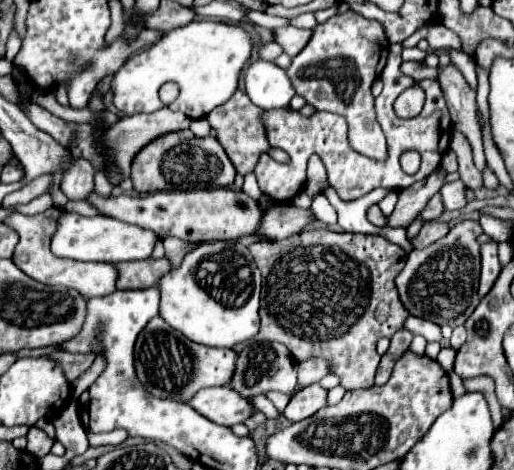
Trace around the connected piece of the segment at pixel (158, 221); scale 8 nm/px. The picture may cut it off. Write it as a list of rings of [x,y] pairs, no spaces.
[[[190,189],[190,191],[156,191],[146,197],[132,197],[120,193],[116,197],[100,197],[92,193],[88,201],[102,213],[114,219],[140,225],[144,229],[152,229],[162,239],[166,235],[174,235],[184,241],[236,241],[240,237],[256,235],[264,211],[260,209],[258,201],[254,201],[244,191],[236,189]]]

